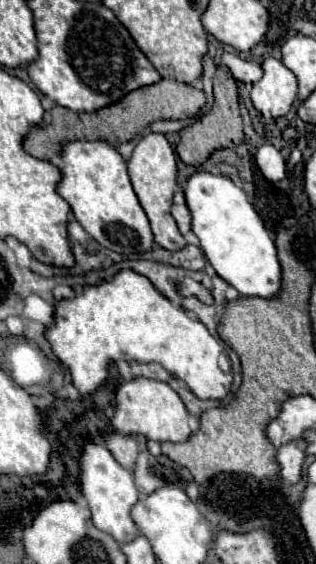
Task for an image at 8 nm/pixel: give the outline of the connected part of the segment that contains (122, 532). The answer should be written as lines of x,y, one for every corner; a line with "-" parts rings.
94,442
86,444
86,450
80,458
80,470
82,470
82,476
80,476
82,494
88,500
88,506
92,510
94,526
110,534
118,544
126,544
134,540
140,534
138,526
130,516
134,502
140,500
140,494
134,486
134,476
126,468
122,468
104,446
98,446

